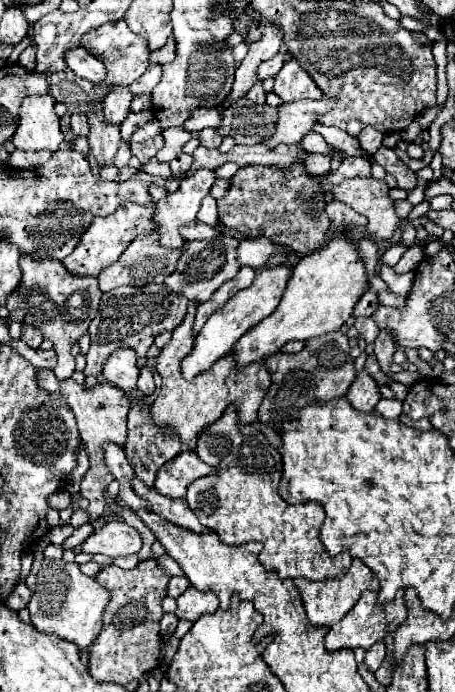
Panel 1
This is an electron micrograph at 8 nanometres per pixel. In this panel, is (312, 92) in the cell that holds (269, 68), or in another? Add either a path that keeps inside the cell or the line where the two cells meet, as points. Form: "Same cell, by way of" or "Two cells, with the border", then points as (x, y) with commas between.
Two cells, with the border (274, 77), (281, 71), (283, 64), (285, 64), (286, 61), (289, 61), (292, 58)

